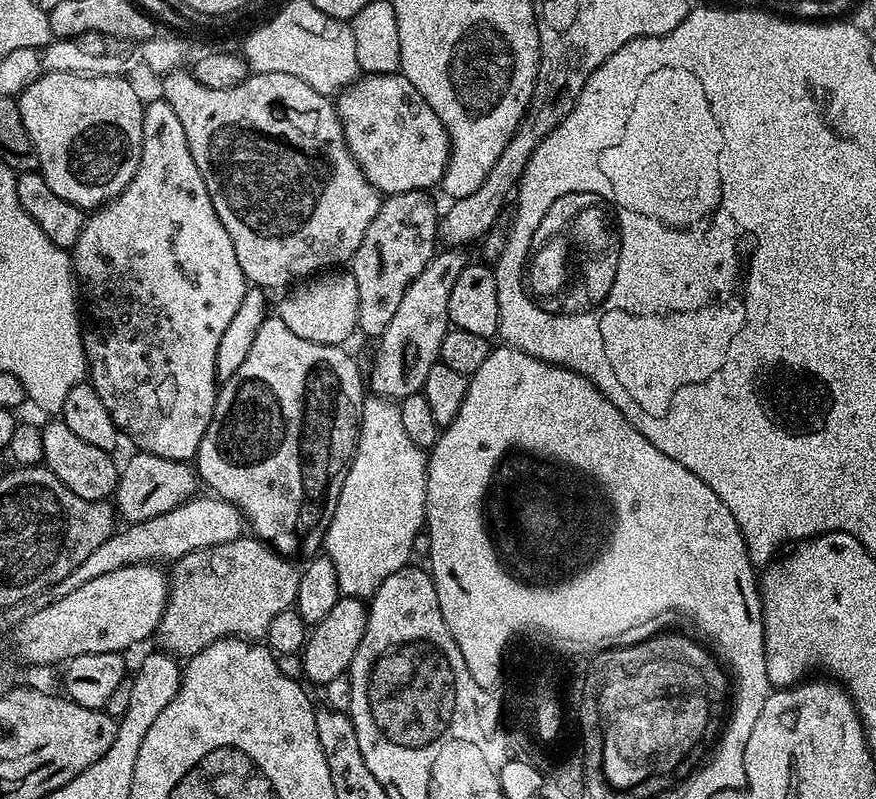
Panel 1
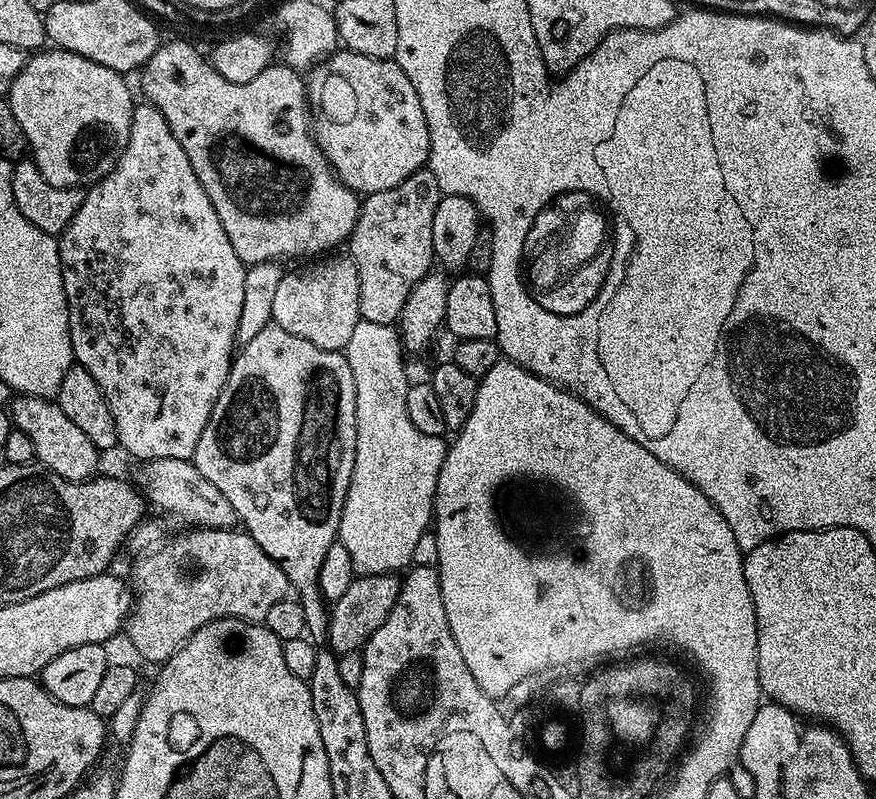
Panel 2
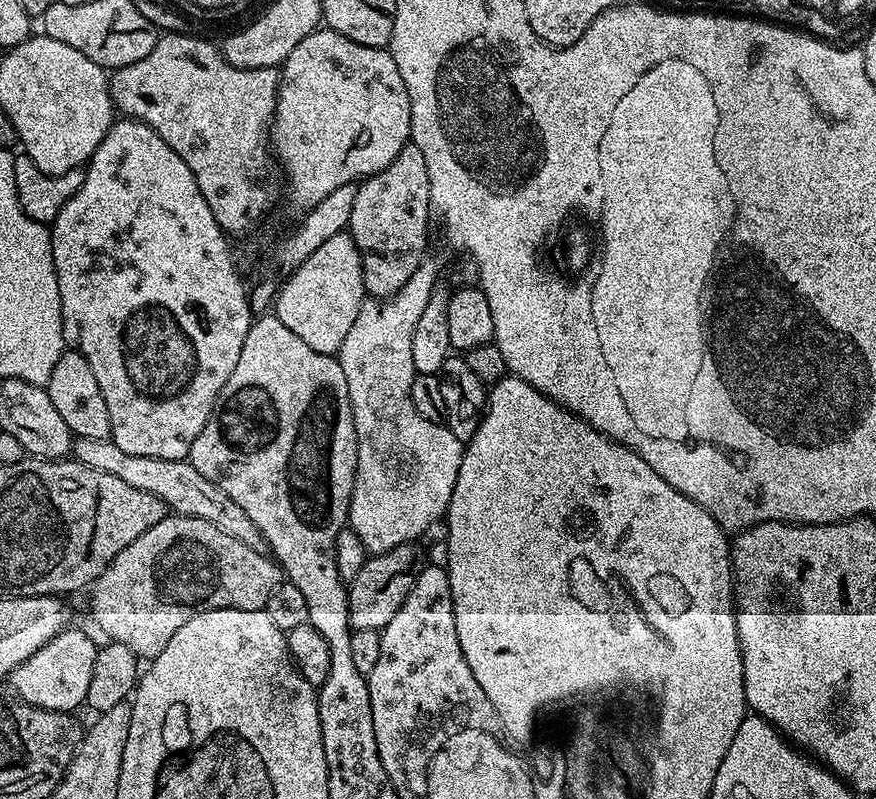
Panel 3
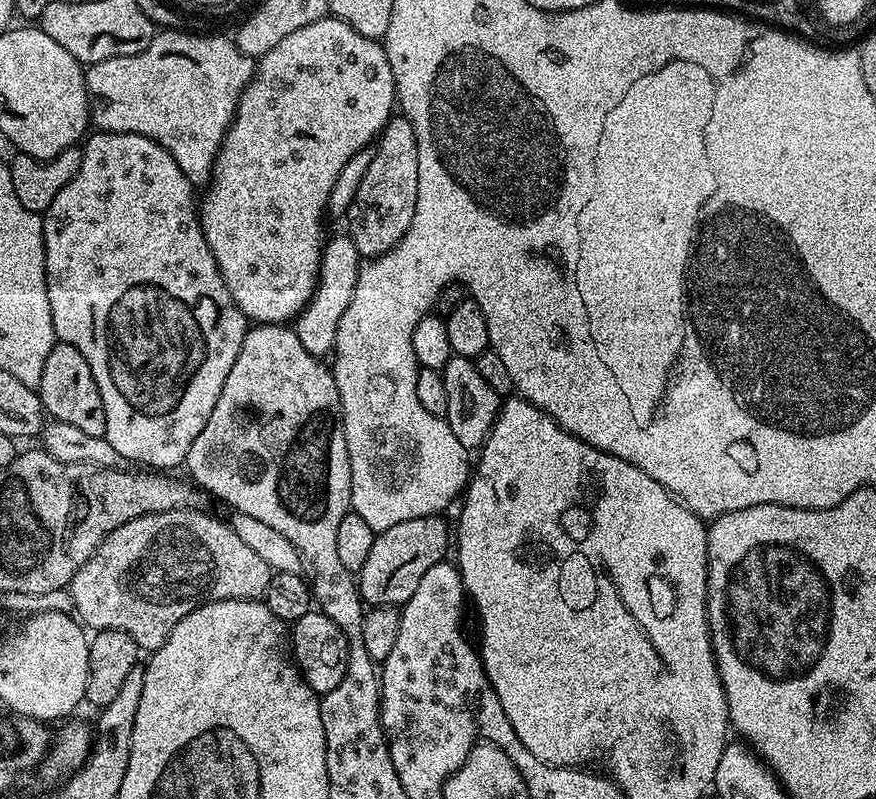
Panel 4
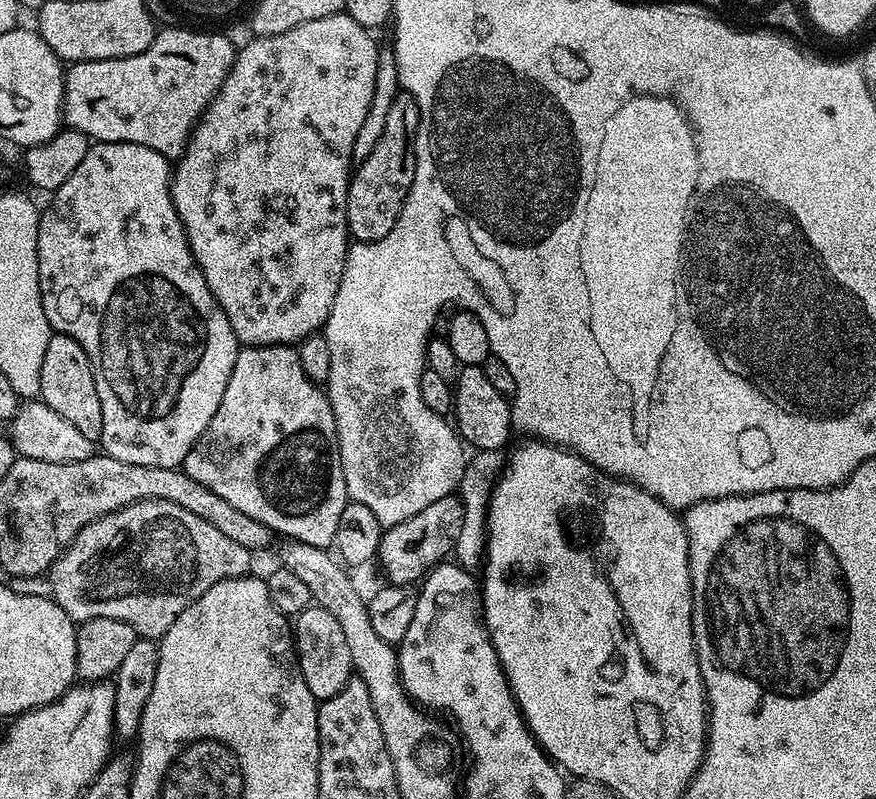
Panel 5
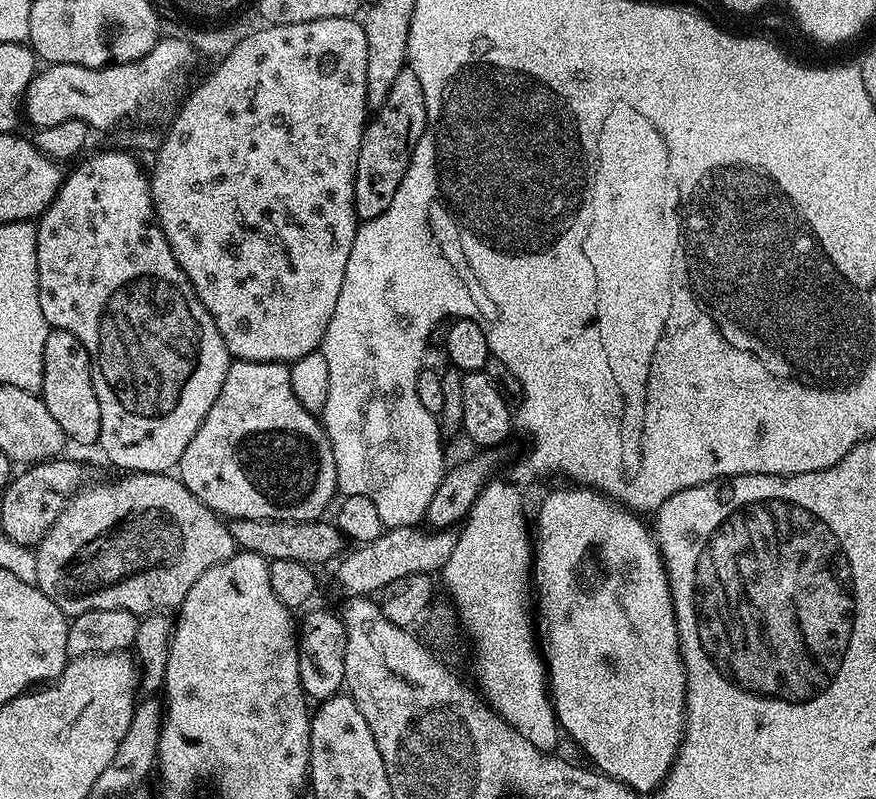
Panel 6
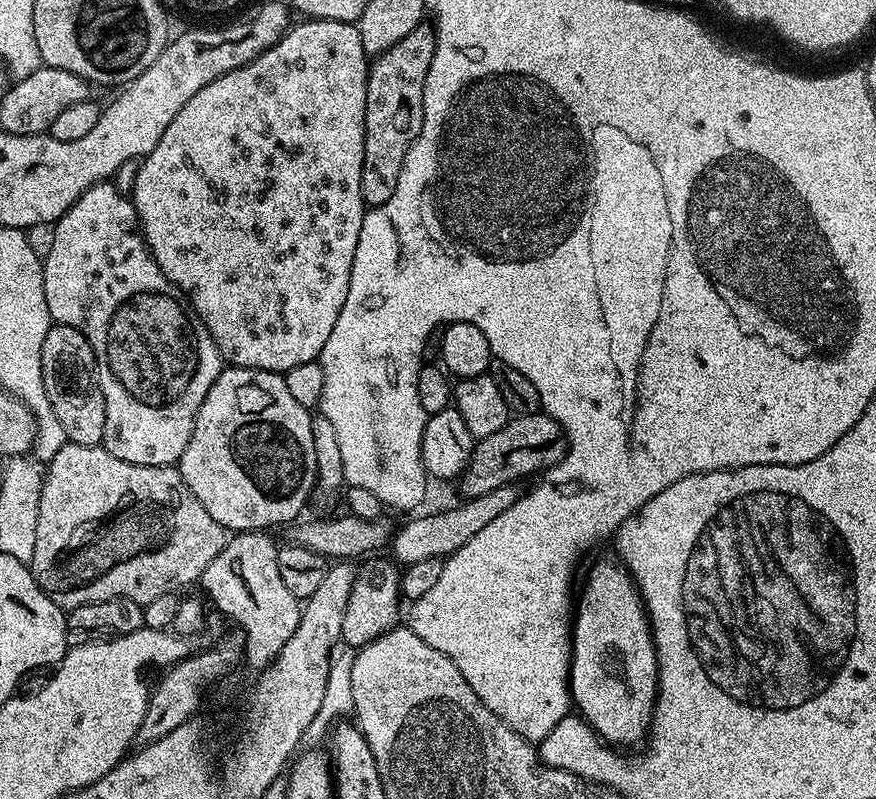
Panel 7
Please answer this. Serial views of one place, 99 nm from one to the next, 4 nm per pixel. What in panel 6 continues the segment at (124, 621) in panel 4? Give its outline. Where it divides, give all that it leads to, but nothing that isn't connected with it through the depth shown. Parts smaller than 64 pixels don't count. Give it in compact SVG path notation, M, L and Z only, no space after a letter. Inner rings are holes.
M134 472L121 475L121 477L121 480L112 480L109 484L96 484L93 488L91 486L81 488L64 507L62 514L54 522L54 526L50 526L48 533L40 539L39 544L35 545L34 553L37 560L35 585L42 590L42 594L46 594L46 598L50 598L50 602L54 602L54 606L61 608L64 615L69 618L78 614L86 614L90 610L126 610L138 618L143 618L163 613L165 610L179 609L190 586L194 586L194 582L198 582L198 578L202 578L202 574L206 574L210 566L235 556L238 551L227 523L215 512L211 512L201 500L194 498L194 494L190 494L187 486L175 475L162 472Z

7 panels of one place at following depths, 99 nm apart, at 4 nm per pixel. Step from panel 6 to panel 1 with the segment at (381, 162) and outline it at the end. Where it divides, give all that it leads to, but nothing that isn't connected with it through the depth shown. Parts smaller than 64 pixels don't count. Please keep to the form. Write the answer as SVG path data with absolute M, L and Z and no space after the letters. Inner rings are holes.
M427 191L399 192L381 203L380 212L370 222L358 250L352 255L350 273L358 282L359 331L379 338L390 326L390 318L402 303L406 286L422 274L425 266L438 251L438 208ZM437 244L437 245L436 245Z

